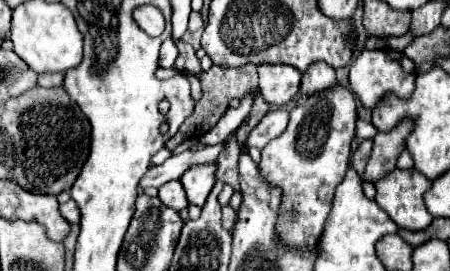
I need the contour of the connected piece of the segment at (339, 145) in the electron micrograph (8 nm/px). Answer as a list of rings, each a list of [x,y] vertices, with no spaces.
[[[337,83],[331,89],[309,95],[303,105],[297,105],[291,111],[287,129],[263,147],[263,159],[259,163],[261,175],[283,189],[283,203],[277,221],[277,235],[283,243],[297,247],[315,245],[319,241],[325,219],[331,211],[335,187],[343,181],[349,167],[355,123],[357,99],[349,89]]]

